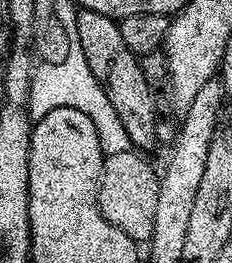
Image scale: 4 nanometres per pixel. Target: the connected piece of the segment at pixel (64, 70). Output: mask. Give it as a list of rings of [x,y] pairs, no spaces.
[[[72,47],[61,63],[42,63],[35,68],[30,76],[30,94],[25,107],[31,122],[40,120],[56,107],[76,107],[76,111],[84,111],[84,115],[96,123],[96,135],[100,139],[103,154],[120,155],[120,151],[132,149],[128,131],[124,131],[124,123],[120,123],[120,115],[116,115],[112,103],[108,103],[108,95],[104,95],[96,75],[92,75],[92,67],[88,67],[84,51],[77,47]]]

